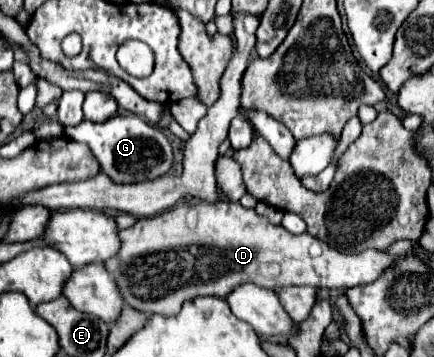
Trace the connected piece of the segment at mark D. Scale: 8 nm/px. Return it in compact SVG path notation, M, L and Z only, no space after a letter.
M196 202L178 204L174 210L166 210L154 218L138 218L138 222L126 230L120 230L122 246L116 256L112 256L104 266L112 274L124 302L140 312L174 316L182 302L196 296L220 296L224 298L234 286L252 282L264 288L278 286L314 286L314 288L352 288L374 282L384 270L392 268L396 262L404 260L410 252L390 254L386 250L364 250L360 254L342 254L330 248L326 242L312 238L310 234L292 236L282 226L272 226L256 210L244 208L238 202Z

